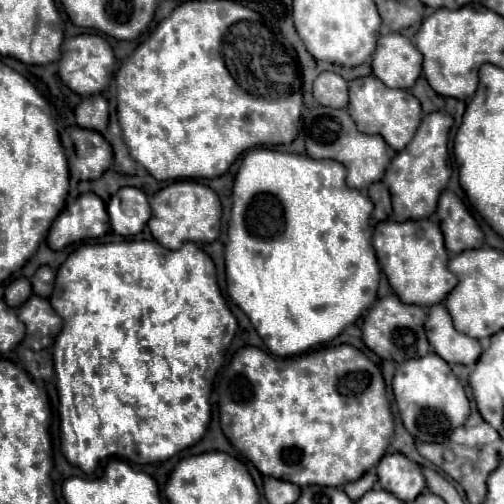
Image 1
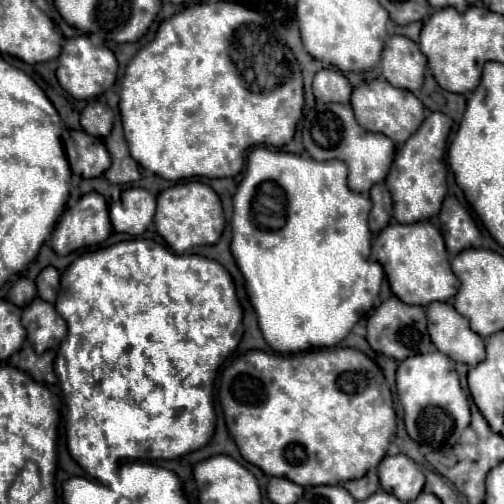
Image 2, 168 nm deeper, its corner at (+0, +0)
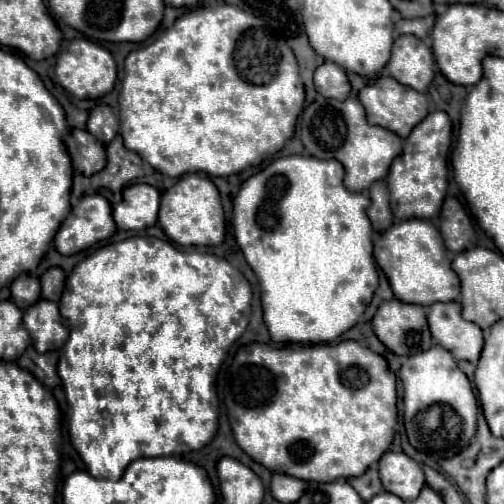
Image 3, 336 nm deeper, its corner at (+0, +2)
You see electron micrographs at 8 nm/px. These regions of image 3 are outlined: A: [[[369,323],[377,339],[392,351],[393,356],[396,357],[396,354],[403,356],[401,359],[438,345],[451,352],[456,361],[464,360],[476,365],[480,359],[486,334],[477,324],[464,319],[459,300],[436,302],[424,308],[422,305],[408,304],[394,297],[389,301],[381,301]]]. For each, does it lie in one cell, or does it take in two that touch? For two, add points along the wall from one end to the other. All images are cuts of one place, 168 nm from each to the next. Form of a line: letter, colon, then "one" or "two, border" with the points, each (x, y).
A: two, border (426, 308), (425, 317), (434, 344)

